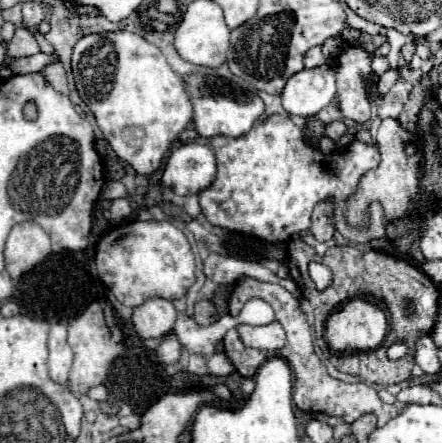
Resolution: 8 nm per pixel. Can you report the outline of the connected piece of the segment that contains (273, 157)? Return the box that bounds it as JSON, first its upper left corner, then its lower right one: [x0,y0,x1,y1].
[199,114,387,244]

